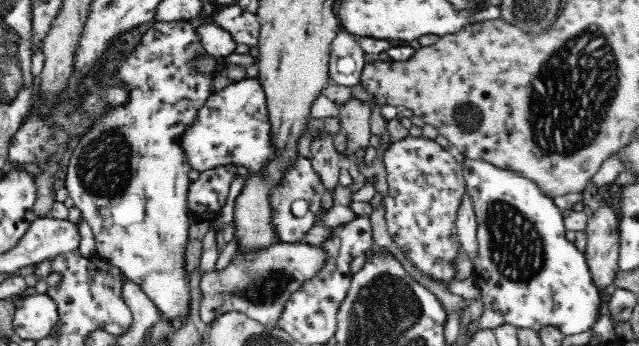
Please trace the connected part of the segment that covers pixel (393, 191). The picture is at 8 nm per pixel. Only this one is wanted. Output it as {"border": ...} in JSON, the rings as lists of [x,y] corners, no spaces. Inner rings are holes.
{"border":[[[411,135],[391,142],[382,161],[388,182],[384,217],[395,246],[427,278],[444,285],[455,280],[455,262],[460,249],[456,227],[458,210],[467,194],[462,163],[435,140]]]}

